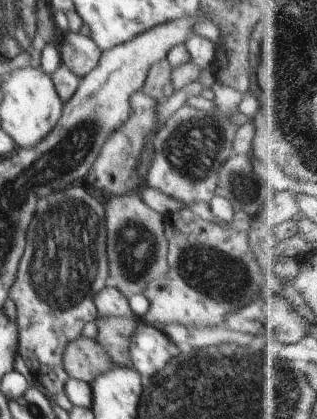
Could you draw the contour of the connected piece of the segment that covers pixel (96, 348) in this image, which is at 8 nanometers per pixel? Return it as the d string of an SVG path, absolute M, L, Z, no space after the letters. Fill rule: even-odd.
M80 335L63 350L63 368L70 378L91 382L111 370L114 364L96 340Z

